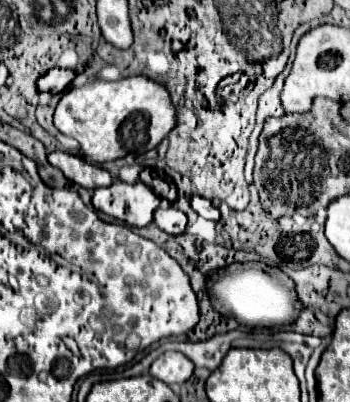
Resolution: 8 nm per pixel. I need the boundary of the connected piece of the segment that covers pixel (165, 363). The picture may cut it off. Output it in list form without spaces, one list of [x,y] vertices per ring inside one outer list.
[[[179,351],[163,353],[153,365],[151,375],[163,383],[185,383],[193,375],[193,363]]]

